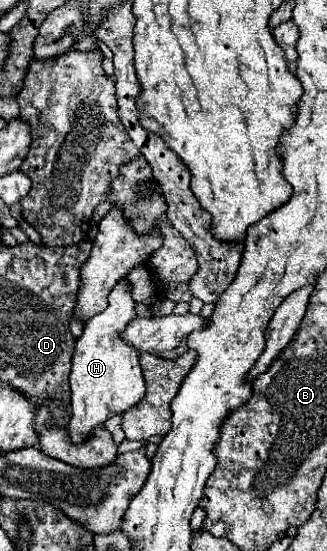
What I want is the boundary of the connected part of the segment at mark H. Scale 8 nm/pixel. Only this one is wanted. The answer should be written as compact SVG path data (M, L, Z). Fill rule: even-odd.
M128 278L120 280L108 296L108 308L102 314L86 320L82 336L76 340L72 370L70 370L70 390L72 390L72 420L70 434L72 442L82 442L92 434L92 428L104 424L112 414L122 414L144 396L144 378L138 364L140 354L132 344L122 340L122 332L128 322L136 318L136 302L132 298L132 284Z

